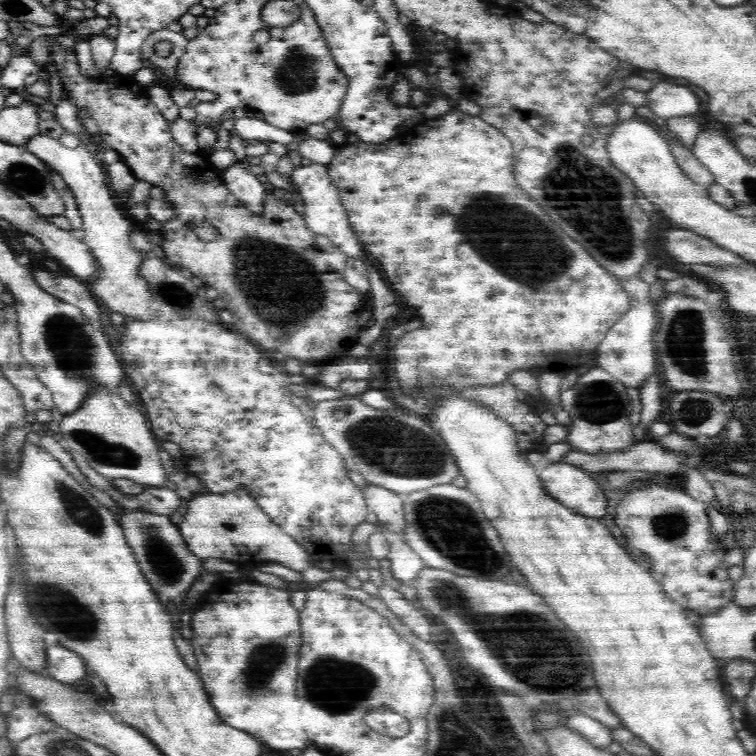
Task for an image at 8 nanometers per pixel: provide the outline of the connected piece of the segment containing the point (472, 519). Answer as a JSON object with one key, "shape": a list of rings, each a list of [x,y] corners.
{"shape":[[[450,484],[431,486],[423,491],[405,494],[403,499],[405,529],[401,533],[404,542],[428,567],[449,570],[458,576],[484,576],[486,580],[504,580],[512,570],[512,560],[506,556],[506,550],[498,538],[498,532],[486,519],[480,500],[467,488]]]}

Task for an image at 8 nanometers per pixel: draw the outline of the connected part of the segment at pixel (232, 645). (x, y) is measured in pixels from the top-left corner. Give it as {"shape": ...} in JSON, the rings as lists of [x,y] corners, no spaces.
{"shape":[[[215,582],[216,588],[204,596],[204,604],[192,616],[192,646],[198,660],[198,676],[204,680],[204,689],[212,706],[224,723],[256,737],[267,748],[276,750],[306,749],[308,736],[300,723],[303,706],[298,701],[298,656],[300,656],[300,618],[292,608],[286,590],[254,584],[224,584]]]}

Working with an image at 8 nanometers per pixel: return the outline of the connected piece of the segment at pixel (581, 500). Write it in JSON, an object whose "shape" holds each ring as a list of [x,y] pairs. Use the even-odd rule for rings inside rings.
{"shape":[[[564,461],[544,462],[537,473],[544,490],[556,502],[568,506],[576,514],[596,519],[605,516],[609,496],[595,480],[595,475]]]}

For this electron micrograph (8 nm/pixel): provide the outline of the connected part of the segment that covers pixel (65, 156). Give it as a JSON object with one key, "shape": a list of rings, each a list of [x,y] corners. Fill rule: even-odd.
{"shape":[[[38,134],[25,144],[25,149],[51,166],[70,187],[83,221],[80,238],[92,251],[97,262],[97,276],[89,286],[92,294],[100,296],[110,311],[120,312],[128,319],[154,319],[160,315],[152,308],[152,295],[146,281],[140,277],[141,252],[130,245],[132,224],[122,216],[117,202],[112,198],[113,191],[104,164],[87,151],[83,141],[73,148],[64,146],[58,139]]]}

